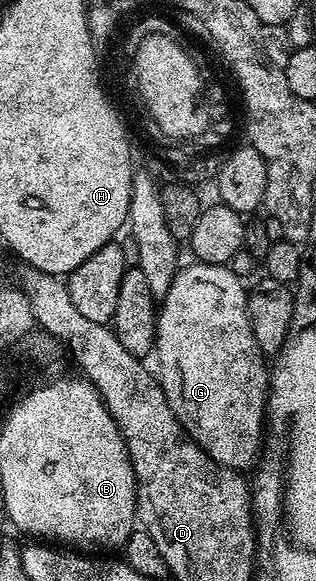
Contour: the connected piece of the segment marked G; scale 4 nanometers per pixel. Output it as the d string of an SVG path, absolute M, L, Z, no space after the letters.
M191 264L177 272L156 315L158 380L178 423L199 449L227 469L251 470L264 440L270 369L250 327L249 290L228 265Z

